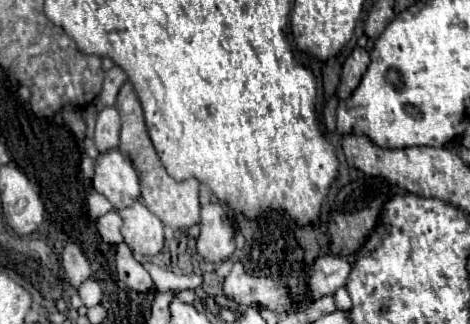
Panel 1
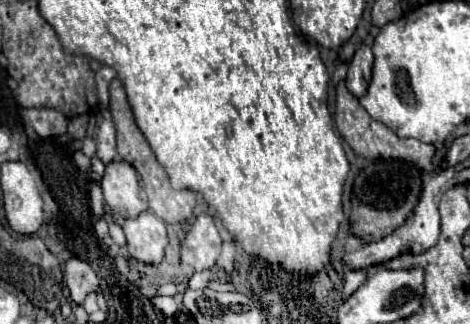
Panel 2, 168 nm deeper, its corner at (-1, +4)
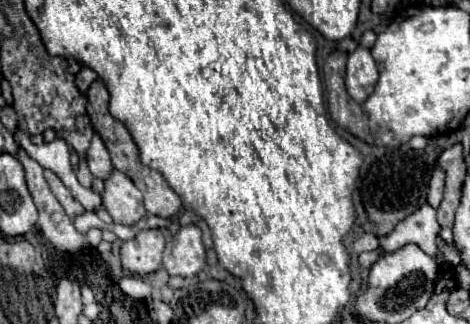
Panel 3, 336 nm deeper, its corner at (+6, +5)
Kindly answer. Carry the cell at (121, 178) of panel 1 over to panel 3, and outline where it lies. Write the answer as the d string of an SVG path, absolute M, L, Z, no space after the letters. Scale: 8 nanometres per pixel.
M114 169L104 181L102 205L112 215L114 223L122 225L132 225L146 215L146 209L142 205L142 193L132 183L132 179L118 169Z

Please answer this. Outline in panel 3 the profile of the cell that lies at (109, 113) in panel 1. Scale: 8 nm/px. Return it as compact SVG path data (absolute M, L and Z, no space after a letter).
M94 133L92 137L92 143L90 143L90 149L88 149L88 167L92 171L94 177L100 177L100 179L106 179L110 173L112 173L112 161L110 161L110 153L104 145L104 141L100 139L98 133Z

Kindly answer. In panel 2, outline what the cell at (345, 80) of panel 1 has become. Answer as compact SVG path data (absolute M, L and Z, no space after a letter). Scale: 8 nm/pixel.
M361 46L353 60L349 62L349 72L347 72L347 88L353 96L361 98L367 94L367 88L369 88L369 82L371 82L371 68L373 68L373 52L369 46Z

